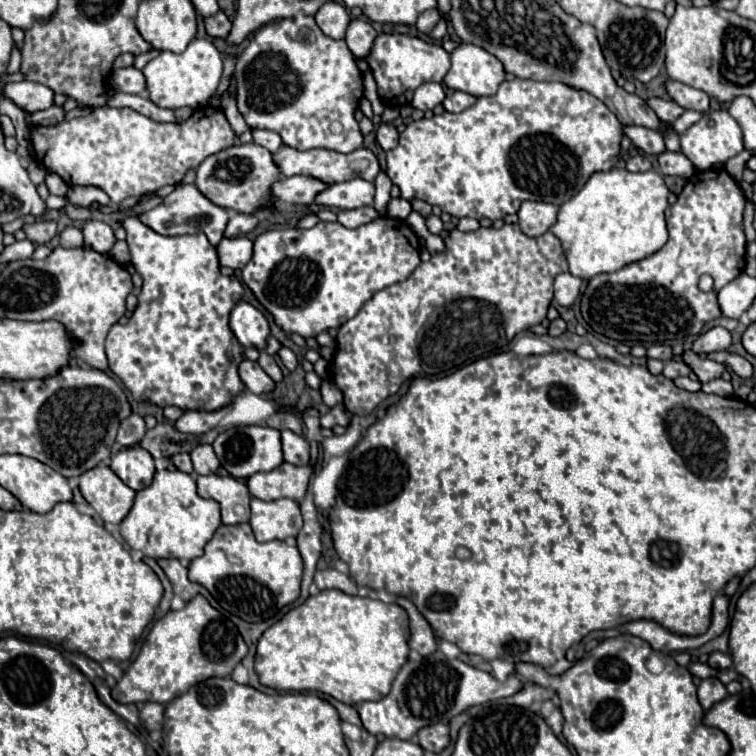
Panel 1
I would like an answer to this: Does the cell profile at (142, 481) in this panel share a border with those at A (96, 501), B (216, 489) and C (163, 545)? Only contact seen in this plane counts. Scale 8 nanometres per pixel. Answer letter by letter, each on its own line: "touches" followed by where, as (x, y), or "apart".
A: touches (119, 478)
B: apart
C: touches (150, 483)

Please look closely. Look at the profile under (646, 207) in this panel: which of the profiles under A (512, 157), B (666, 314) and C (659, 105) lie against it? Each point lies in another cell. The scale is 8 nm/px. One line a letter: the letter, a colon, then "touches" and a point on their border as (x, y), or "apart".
A: touches (586, 181)
B: touches (644, 257)
C: apart

